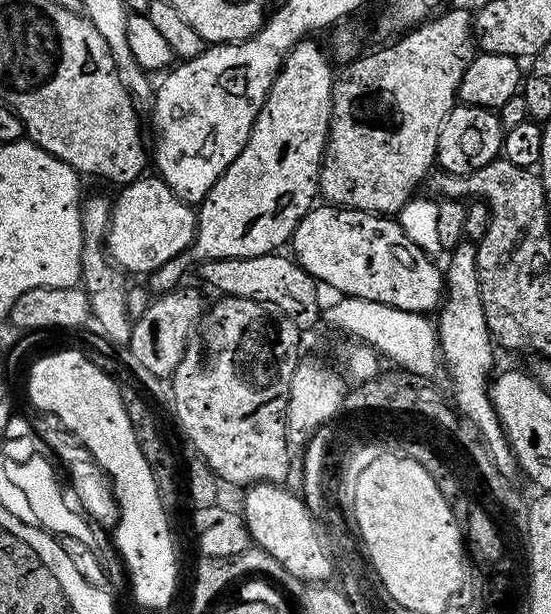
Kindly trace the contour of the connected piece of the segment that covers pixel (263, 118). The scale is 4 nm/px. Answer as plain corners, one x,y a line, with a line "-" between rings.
317,38
302,39
286,54
260,113
256,113
256,121
248,133
245,149
239,153
236,161
232,161
232,165
228,165
228,169
224,169
216,185
212,185
201,203
197,204
197,227
188,254
183,253
168,260
148,275
151,292
167,293
175,290
181,284
178,282
181,281
182,274
190,267
189,255
198,259
197,261
224,257
260,257
285,248
294,236
296,225
315,207
320,195
318,170
322,167
326,134
330,132
330,106
336,71
335,68
330,68
332,59
327,48
325,51
314,39

